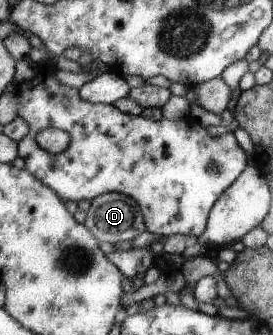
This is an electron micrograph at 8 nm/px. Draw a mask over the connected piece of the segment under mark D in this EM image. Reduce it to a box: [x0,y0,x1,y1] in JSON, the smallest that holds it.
[85,192,146,243]

